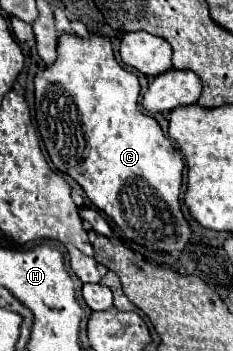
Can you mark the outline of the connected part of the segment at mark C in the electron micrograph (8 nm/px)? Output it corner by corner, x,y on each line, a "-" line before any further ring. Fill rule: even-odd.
61,33
57,39
55,63
35,75
35,119
53,165
71,175
93,205
125,231
127,239
153,251
177,253
183,251
191,237
189,223
179,207
183,159
175,145
165,137
159,123
141,113
139,91
137,75
117,63
109,37
97,33
91,33
89,37

